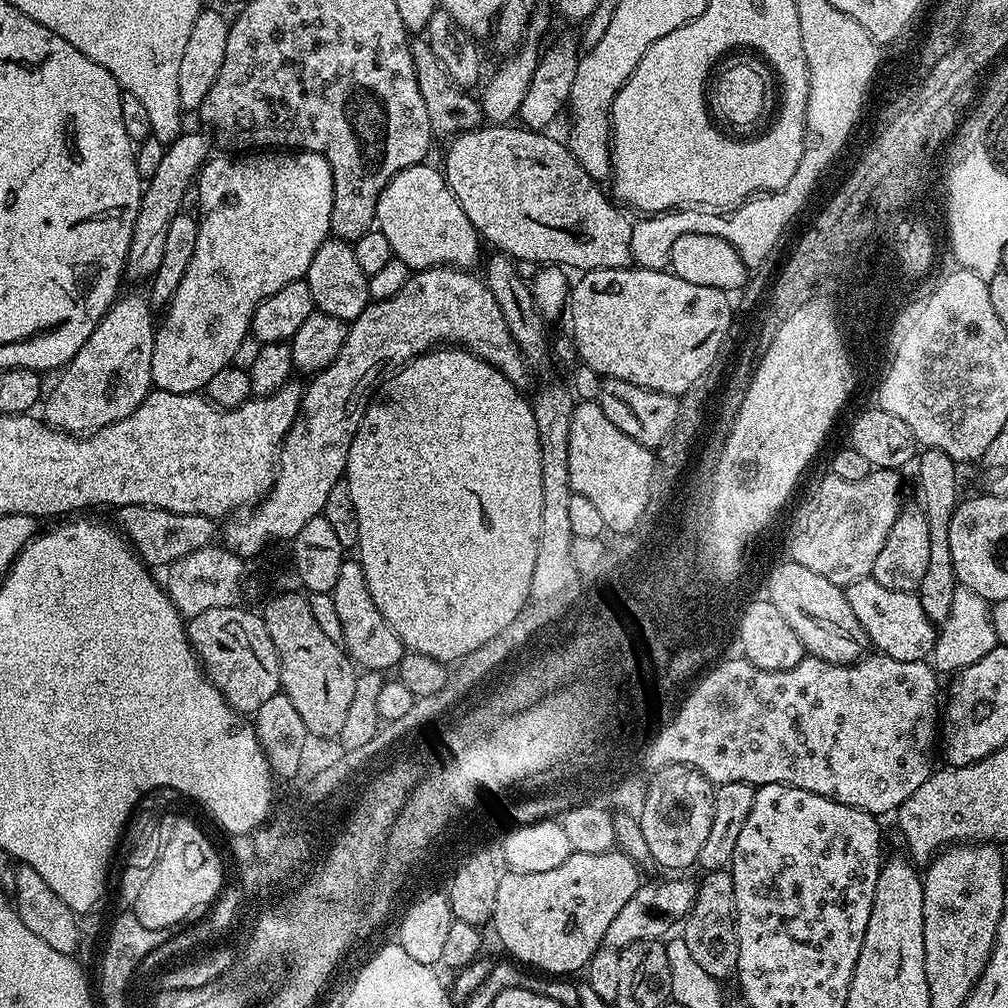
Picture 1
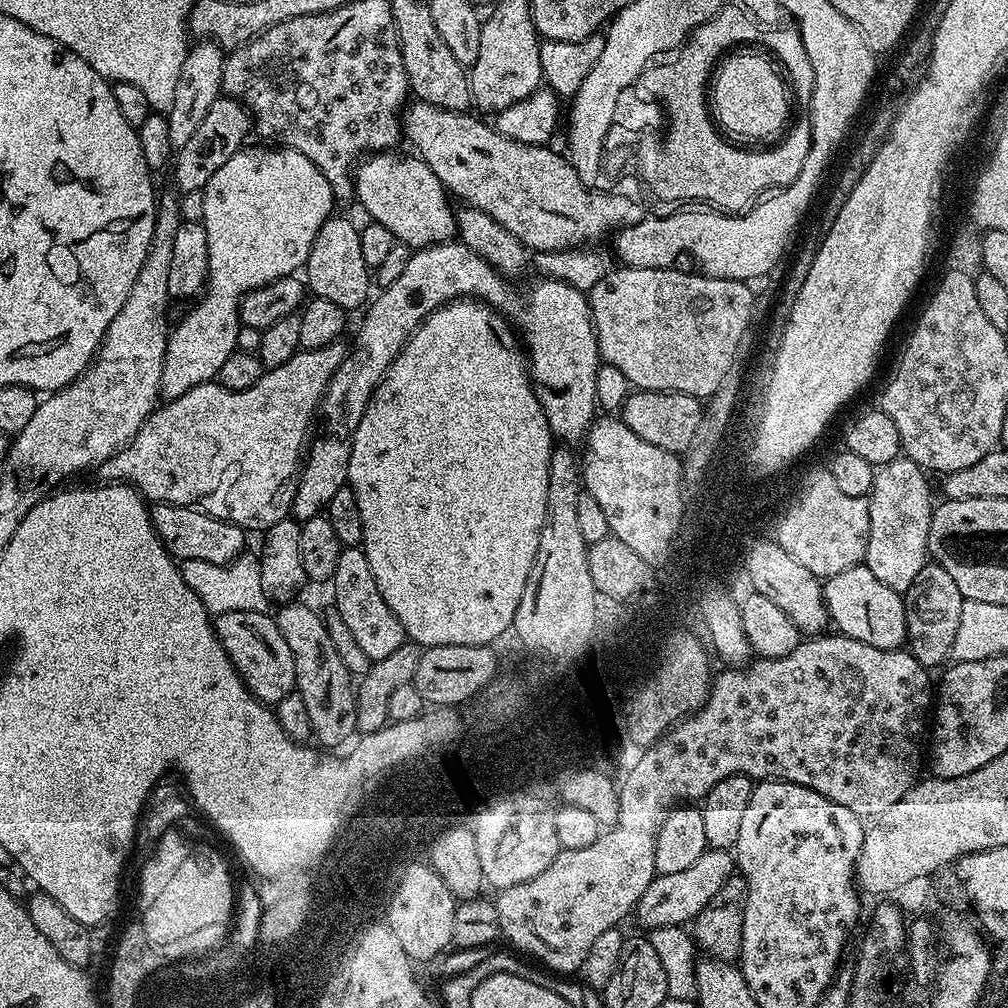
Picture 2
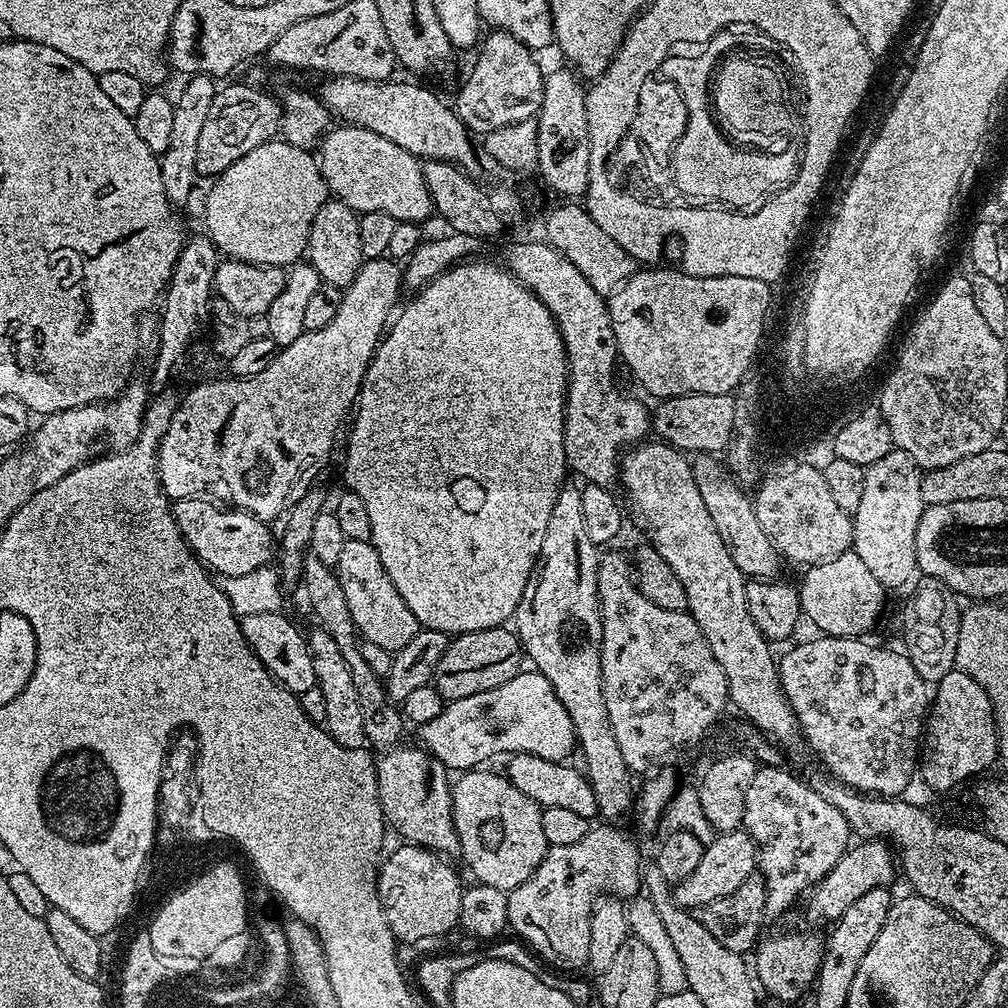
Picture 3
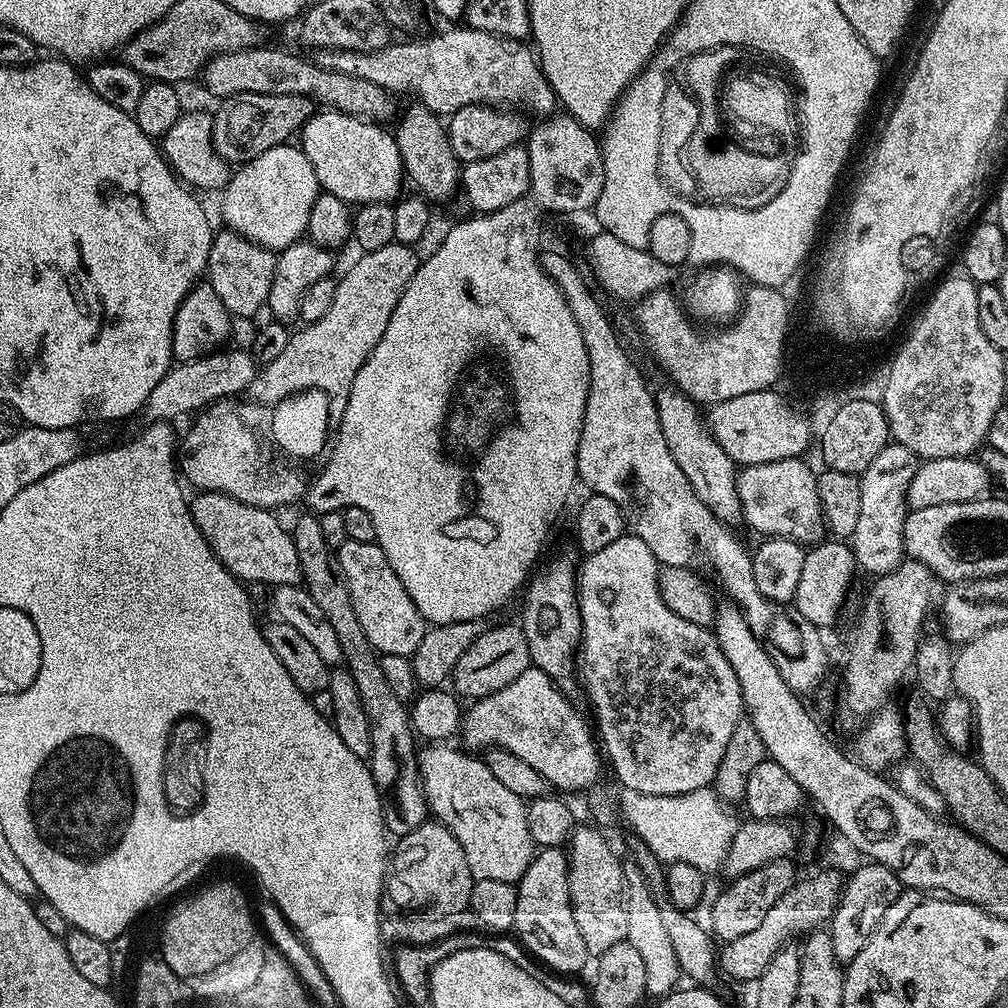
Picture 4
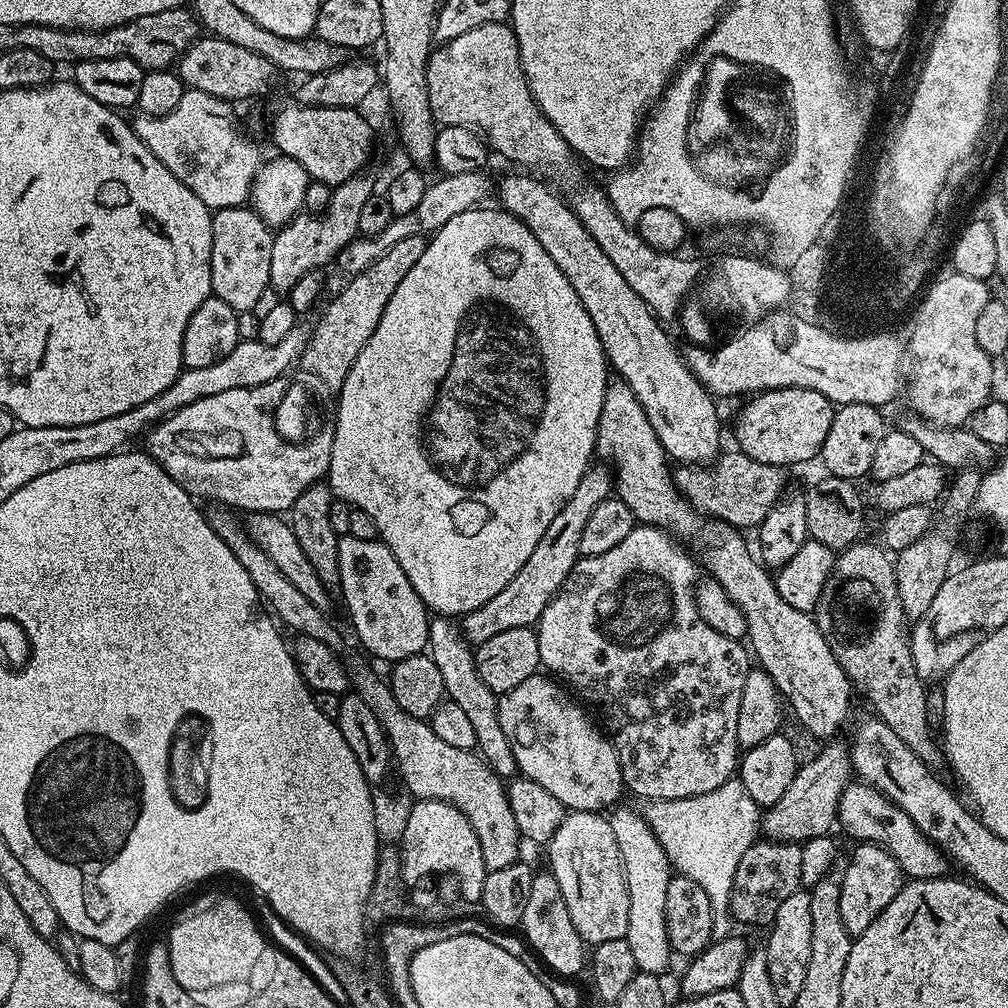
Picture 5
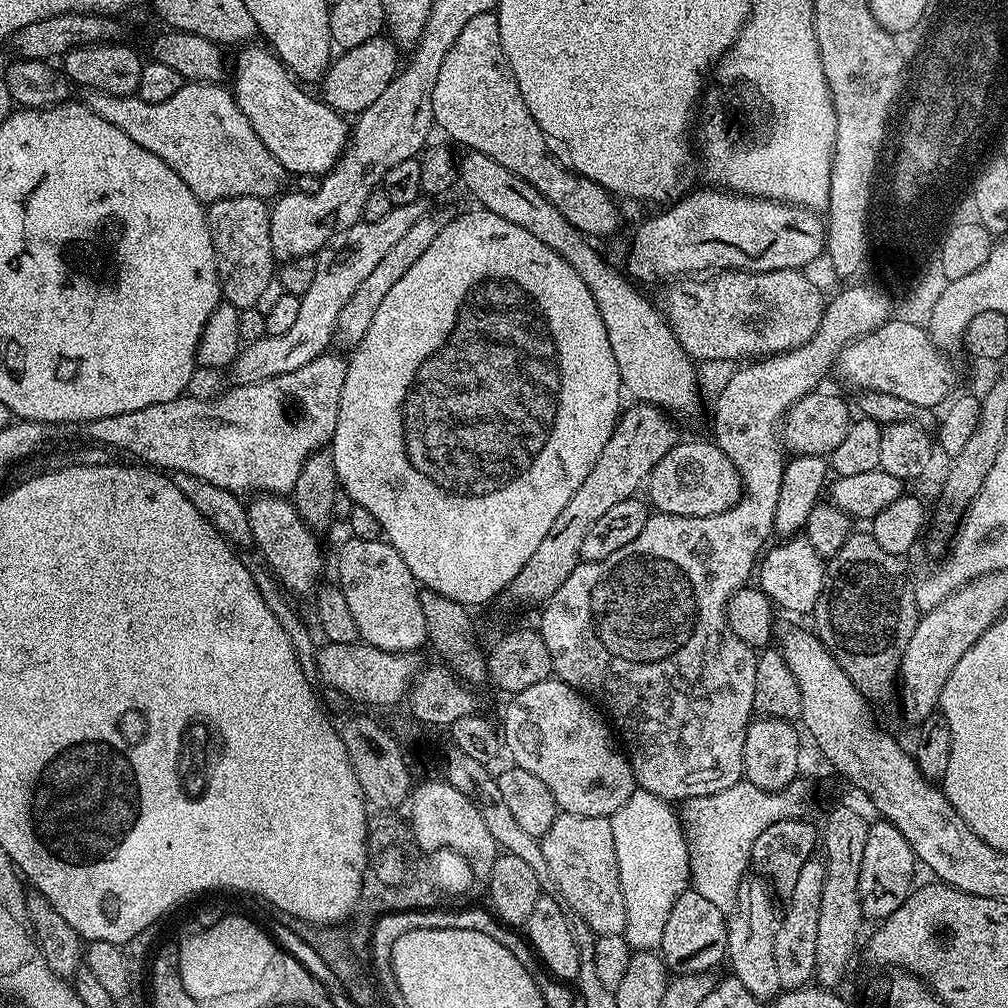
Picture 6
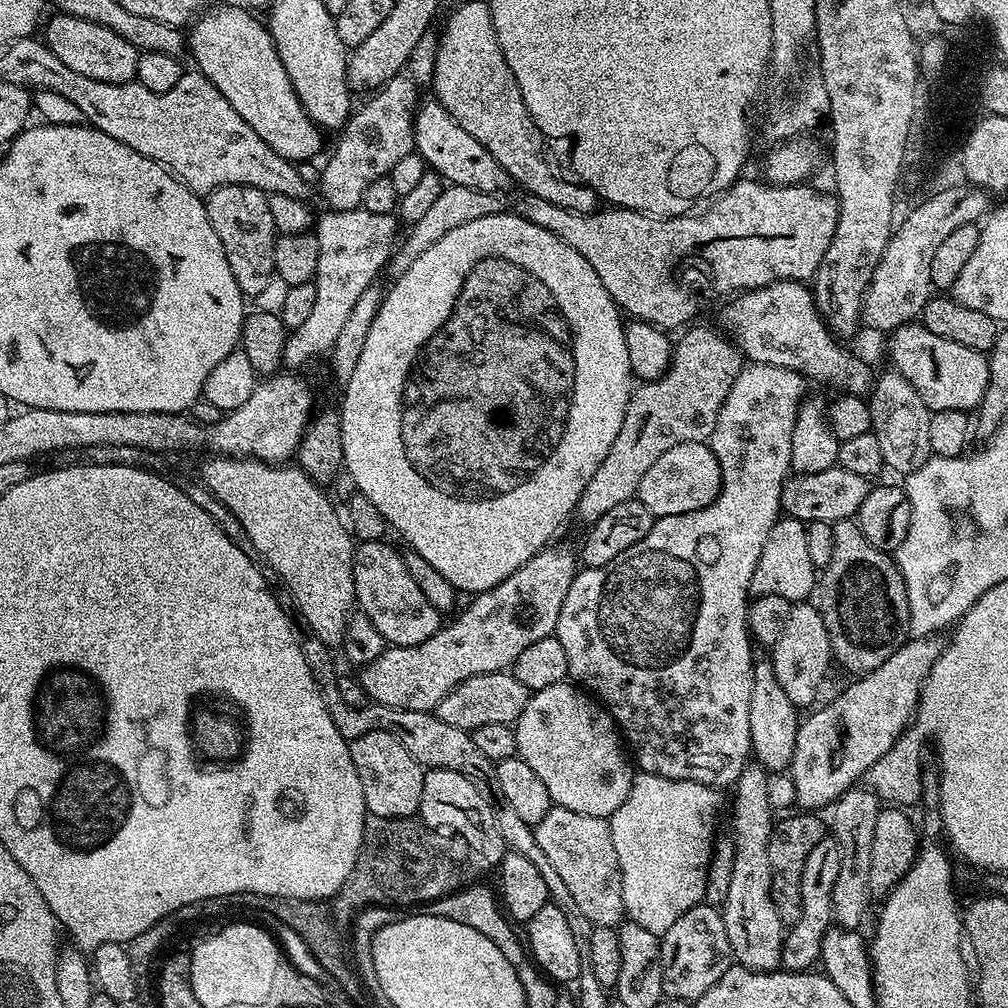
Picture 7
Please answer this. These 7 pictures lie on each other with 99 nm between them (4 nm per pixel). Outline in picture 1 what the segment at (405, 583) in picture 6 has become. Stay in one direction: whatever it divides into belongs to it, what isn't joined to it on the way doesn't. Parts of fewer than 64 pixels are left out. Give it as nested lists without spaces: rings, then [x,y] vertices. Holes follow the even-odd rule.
[[[345,559],[342,570],[338,570],[338,582],[334,582],[331,594],[334,598],[334,610],[342,622],[342,647],[351,656],[352,663],[369,672],[391,673],[406,653],[406,649],[398,634],[394,634],[390,622],[386,622],[386,618],[382,618],[378,611],[378,606],[374,606],[374,598],[370,598],[366,574],[359,559]]]

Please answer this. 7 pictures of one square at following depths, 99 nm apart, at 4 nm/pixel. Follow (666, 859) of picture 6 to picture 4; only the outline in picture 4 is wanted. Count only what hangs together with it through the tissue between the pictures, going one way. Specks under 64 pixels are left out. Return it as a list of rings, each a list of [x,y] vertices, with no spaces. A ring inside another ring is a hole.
[[[635,866],[624,869],[624,882],[628,898],[628,941],[638,950],[642,963],[646,965],[646,993],[649,997],[663,998],[668,996],[681,983],[682,973],[678,954],[674,954],[674,946],[670,942],[670,934],[666,934],[666,926],[662,923],[662,914],[656,905],[657,897],[652,895],[644,876]]]

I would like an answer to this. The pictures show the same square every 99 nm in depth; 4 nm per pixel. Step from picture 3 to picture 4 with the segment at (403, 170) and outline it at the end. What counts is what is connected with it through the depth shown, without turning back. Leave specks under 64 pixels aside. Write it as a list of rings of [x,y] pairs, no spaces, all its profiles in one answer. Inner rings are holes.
[[[320,110],[300,129],[298,146],[304,151],[306,158],[310,158],[310,166],[314,166],[314,174],[318,178],[321,189],[336,195],[349,206],[359,206],[370,202],[392,202],[401,195],[400,183],[405,183],[406,177],[398,142],[395,135],[389,129],[387,132],[379,123],[363,116],[351,116],[345,112]]]

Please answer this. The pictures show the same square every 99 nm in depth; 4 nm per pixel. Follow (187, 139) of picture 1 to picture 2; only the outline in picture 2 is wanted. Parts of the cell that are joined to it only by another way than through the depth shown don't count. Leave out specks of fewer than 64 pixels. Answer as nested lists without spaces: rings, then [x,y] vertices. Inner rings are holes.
[[[221,95],[219,100],[206,110],[206,118],[202,118],[202,123],[198,125],[198,130],[190,137],[190,142],[182,146],[174,156],[174,163],[171,165],[172,180],[177,184],[175,187],[181,193],[199,193],[214,178],[215,172],[223,166],[235,152],[245,147],[250,132],[250,113],[239,100],[232,99],[231,96]]]

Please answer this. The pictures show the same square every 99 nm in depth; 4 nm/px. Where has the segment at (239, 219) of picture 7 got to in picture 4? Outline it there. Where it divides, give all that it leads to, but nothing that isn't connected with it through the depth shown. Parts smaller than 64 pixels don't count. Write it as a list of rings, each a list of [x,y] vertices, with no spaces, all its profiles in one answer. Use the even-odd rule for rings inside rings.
[[[231,230],[217,231],[212,237],[206,280],[214,286],[214,294],[222,298],[222,306],[231,312],[233,317],[252,317],[258,306],[268,303],[270,286],[274,282],[274,266],[277,253],[271,248],[250,242],[244,236]]]

